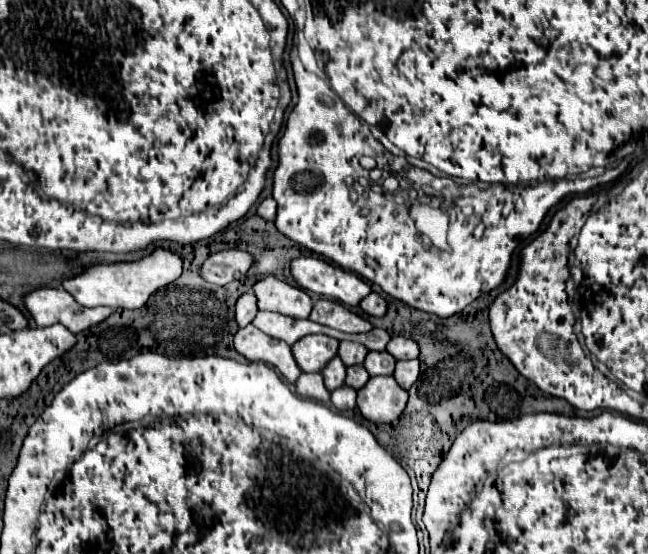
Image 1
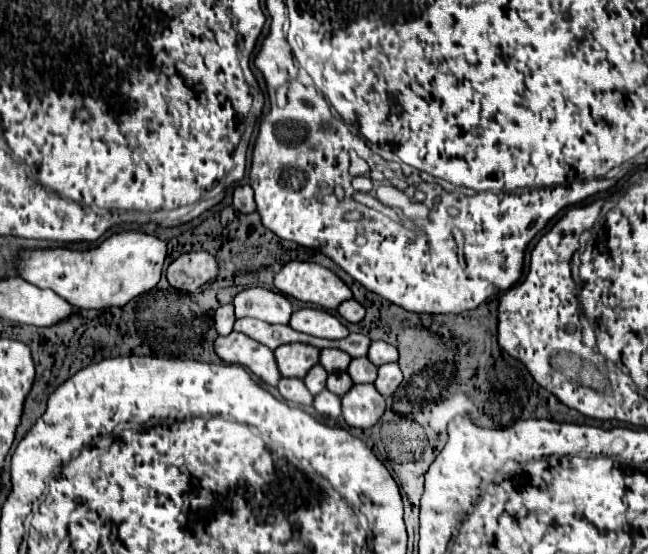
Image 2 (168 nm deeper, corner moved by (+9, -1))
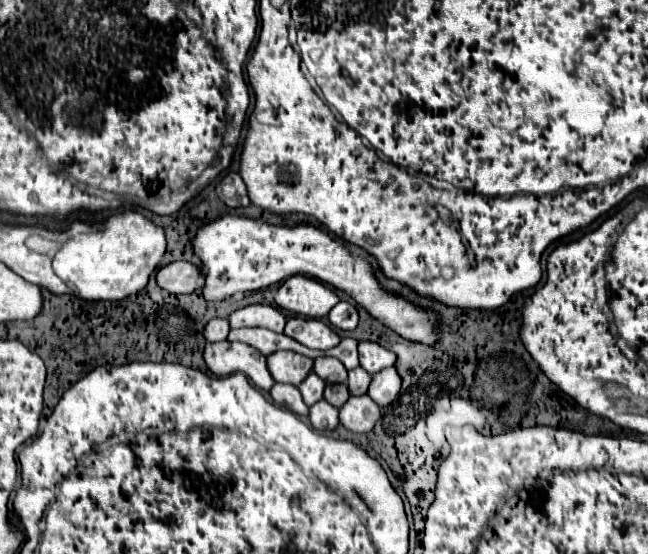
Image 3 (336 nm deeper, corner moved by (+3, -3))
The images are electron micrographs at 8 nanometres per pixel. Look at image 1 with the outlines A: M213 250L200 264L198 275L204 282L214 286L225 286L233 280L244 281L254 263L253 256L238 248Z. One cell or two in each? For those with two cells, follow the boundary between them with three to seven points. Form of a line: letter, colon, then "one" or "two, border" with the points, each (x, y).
A: one

